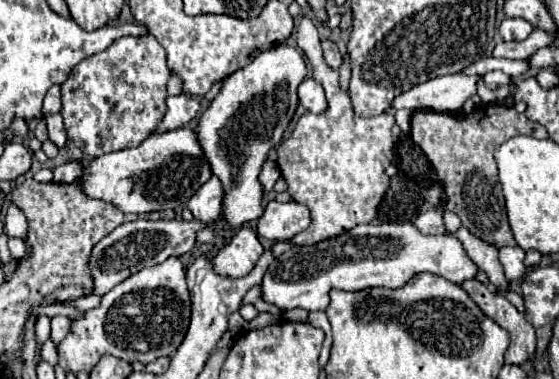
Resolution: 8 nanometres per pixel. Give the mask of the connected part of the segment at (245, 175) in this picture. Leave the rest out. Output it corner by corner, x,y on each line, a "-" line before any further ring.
279,44
261,52
251,64
233,72
223,80
219,94
201,114
195,128
199,146
205,152
211,172
223,184
221,220
225,230
239,228
263,212
263,186
259,172
267,154
275,144
281,144
283,134
297,110
297,86
307,76
307,62
299,48

